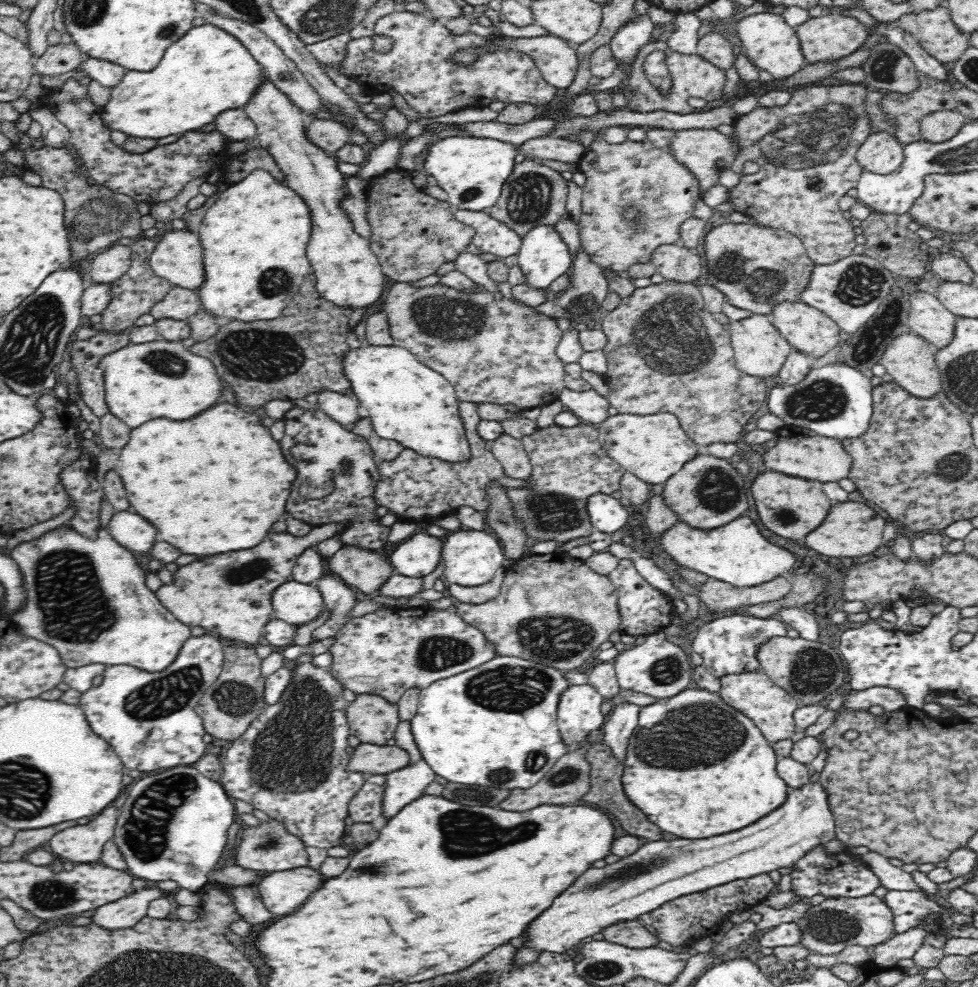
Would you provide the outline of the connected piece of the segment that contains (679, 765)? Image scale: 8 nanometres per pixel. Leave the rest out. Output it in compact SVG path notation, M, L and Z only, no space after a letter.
M691 686L676 694L676 696L668 698L666 702L659 700L658 702L654 702L654 704L641 707L638 724L629 738L626 758L623 762L624 768L621 776L621 784L630 802L640 808L648 816L648 820L654 822L664 832L672 832L672 835L681 839L710 838L710 836L718 836L718 834L740 830L740 828L748 826L748 824L760 820L762 816L769 815L773 810L781 807L786 802L790 787L778 776L776 770L777 760L778 756L771 747L771 743L765 739L760 729L746 715L726 704L718 697L718 694L716 695L716 693L709 690Z

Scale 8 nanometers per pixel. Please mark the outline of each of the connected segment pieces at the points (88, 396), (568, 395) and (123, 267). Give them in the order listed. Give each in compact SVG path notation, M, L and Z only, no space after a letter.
M100 332L86 340L69 344L71 370L77 373L79 395L99 419L109 414L106 405L105 387L102 370L98 368L100 358L124 348L129 342L129 333Z
M594 389L587 390L587 392L562 390L559 401L581 422L601 424L610 417L608 413L609 401L604 396L600 396Z
M114 245L98 253L90 271L92 283L112 283L124 276L130 268L130 247Z

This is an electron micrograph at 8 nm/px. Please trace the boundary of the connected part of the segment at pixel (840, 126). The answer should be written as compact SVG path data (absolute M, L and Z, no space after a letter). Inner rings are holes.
M864 82L861 83L846 83L846 84L838 84L838 85L832 85L832 86L798 86L796 89L794 89L793 93L791 93L791 99L786 105L783 106L774 106L774 107L756 107L754 110L749 112L748 114L739 115L739 117L735 120L735 123L733 124L734 127L734 134L737 136L737 146L739 146L739 151L735 154L734 162L732 163L731 169L733 172L738 174L739 181L737 182L737 186L734 186L734 188L728 189L728 197L727 202L732 205L732 208L734 208L735 211L743 212L744 214L749 215L750 217L754 217L756 219L756 224L762 225L763 227L770 227L775 229L782 229L784 231L788 231L794 235L796 235L804 245L804 248L806 249L807 255L815 262L815 264L832 264L834 262L838 262L838 260L842 258L846 258L847 256L850 256L852 254L852 250L854 250L854 247L857 245L856 240L854 237L856 234L856 227L857 224L851 223L848 219L844 218L842 215L843 211L838 207L838 200L842 198L844 195L847 194L847 192L850 189L856 188L858 185L858 179L860 178L861 172L863 171L863 168L859 165L858 159L855 156L858 156L858 149L861 146L861 144L866 140L867 136L869 135L869 129L870 129L870 119L868 115L866 114L866 111L864 111L864 99L866 98L866 94L868 94L868 90L866 87L864 87ZM746 162L756 162L759 166L759 171L754 174L744 174L744 164Z

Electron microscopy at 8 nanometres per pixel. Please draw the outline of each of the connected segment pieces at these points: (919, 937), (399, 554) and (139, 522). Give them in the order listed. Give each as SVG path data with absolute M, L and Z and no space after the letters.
M910 928L908 932L894 935L883 944L872 948L869 965L880 970L892 969L902 959L912 959L915 952L924 945L924 938L929 934L922 928Z
M420 531L396 545L389 560L394 572L402 576L423 578L434 572L441 556L442 538Z
M117 512L110 520L110 534L122 546L136 553L150 552L152 542L158 540L158 530L146 518L130 512Z

